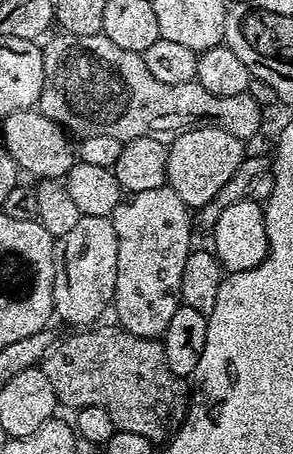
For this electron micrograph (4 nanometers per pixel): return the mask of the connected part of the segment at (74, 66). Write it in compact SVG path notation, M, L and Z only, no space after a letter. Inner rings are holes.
M58 33L55 36L55 39L47 38L42 47L44 89L38 98L37 110L66 128L71 136L103 135L125 141L149 135L170 137L191 127L209 125L224 129L232 133L232 137L244 141L263 130L264 108L248 93L236 97L216 97L216 93L208 93L208 89L196 81L184 85L167 85L165 81L156 81L156 77L148 73L148 65L144 65L139 52L120 49L120 45L108 41L108 37L103 34L76 37Z

